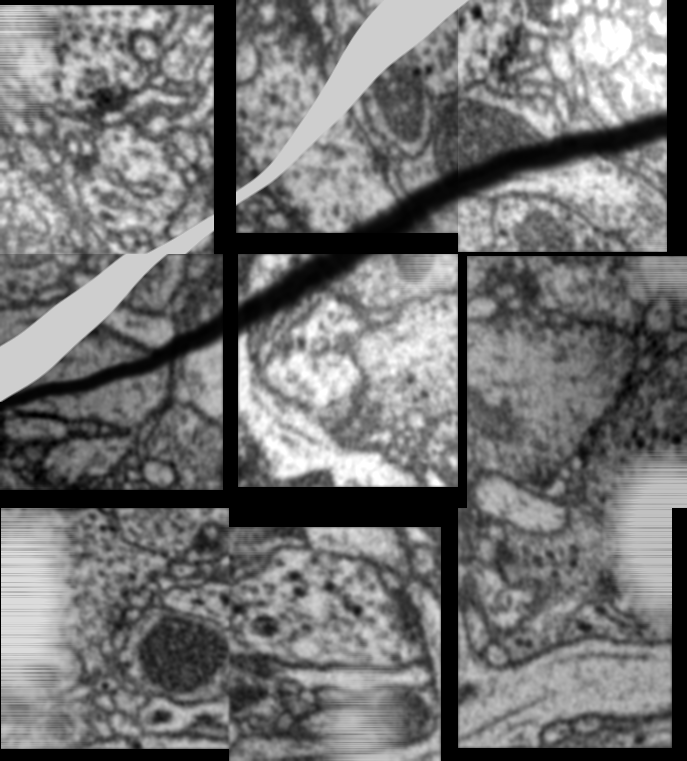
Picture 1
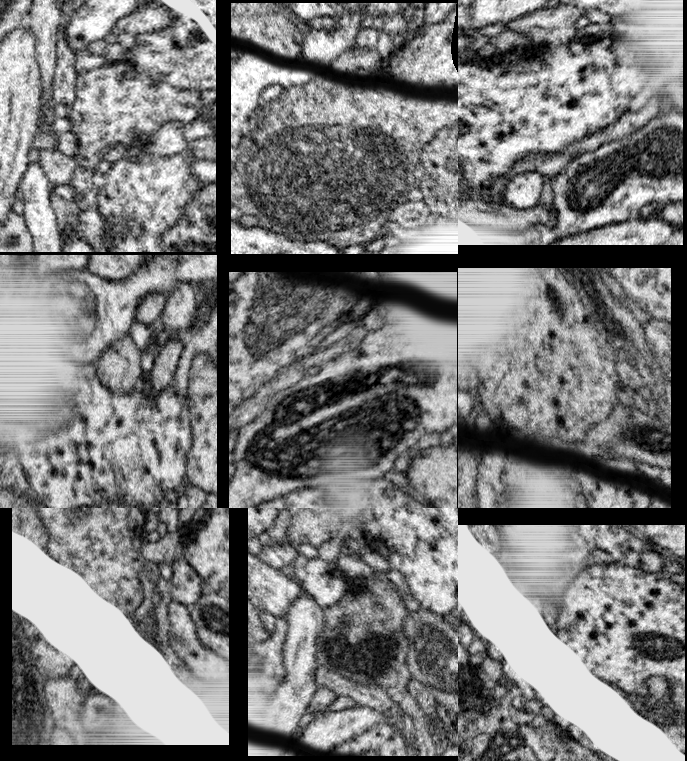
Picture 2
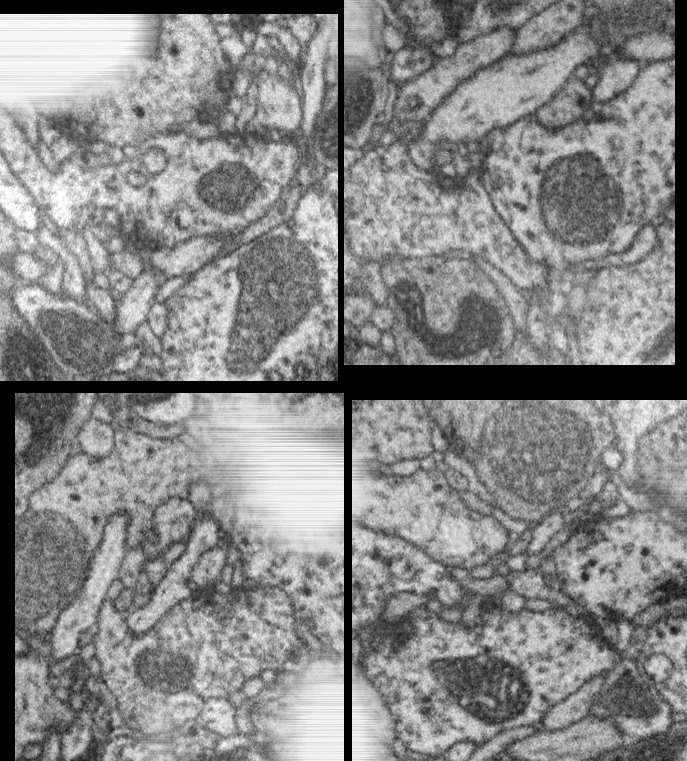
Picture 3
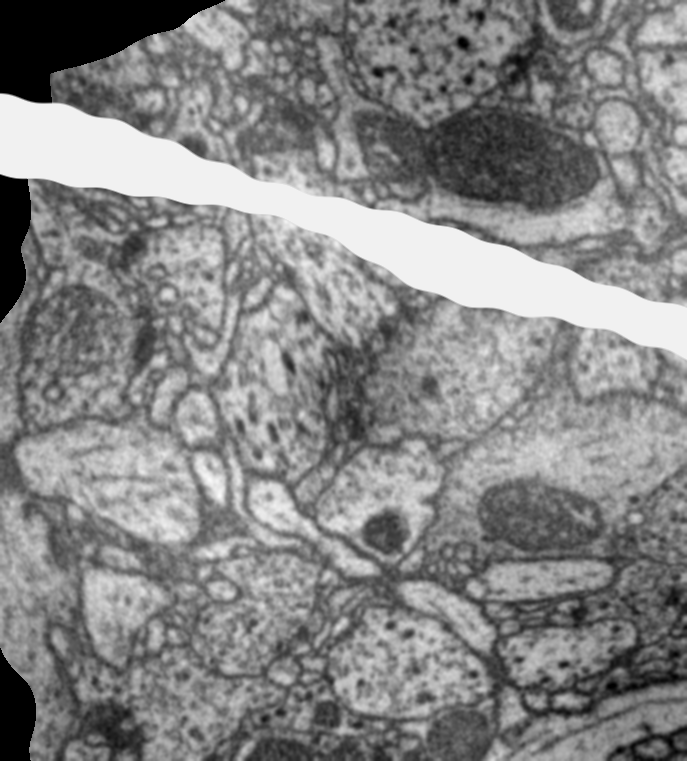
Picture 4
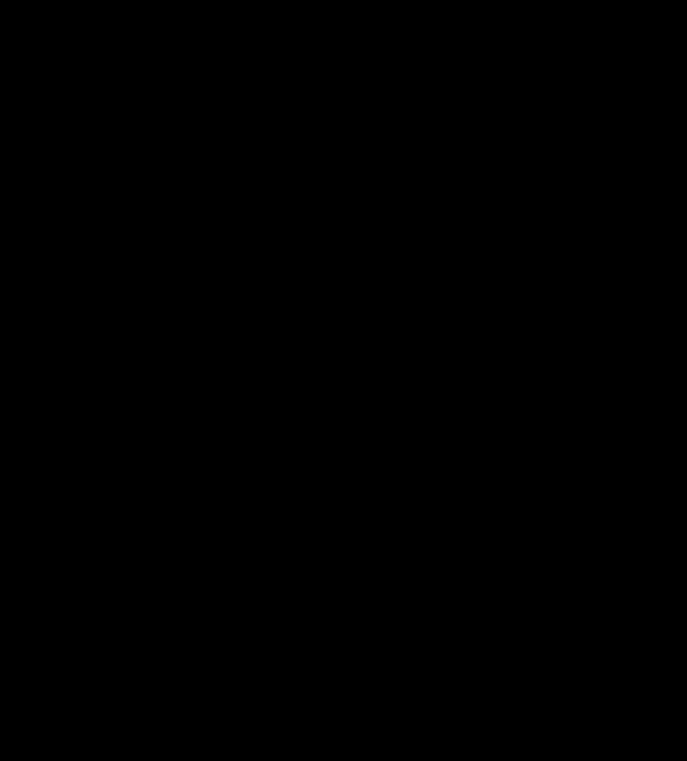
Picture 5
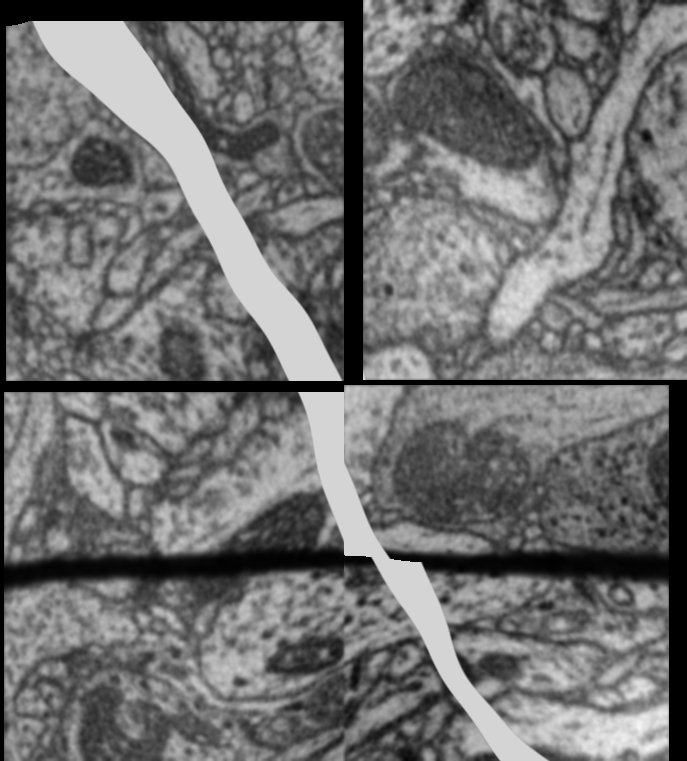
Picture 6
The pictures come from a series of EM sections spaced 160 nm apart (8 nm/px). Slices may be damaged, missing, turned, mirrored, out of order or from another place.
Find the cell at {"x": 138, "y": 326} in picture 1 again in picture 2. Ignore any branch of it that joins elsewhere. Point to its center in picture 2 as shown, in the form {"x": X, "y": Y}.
{"x": 187, "y": 585}

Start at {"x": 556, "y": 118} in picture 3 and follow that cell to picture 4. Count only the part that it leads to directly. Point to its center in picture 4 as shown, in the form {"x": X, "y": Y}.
{"x": 618, "y": 124}

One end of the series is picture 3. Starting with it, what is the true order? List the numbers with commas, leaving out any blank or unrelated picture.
3, 2, 6, 4, 1

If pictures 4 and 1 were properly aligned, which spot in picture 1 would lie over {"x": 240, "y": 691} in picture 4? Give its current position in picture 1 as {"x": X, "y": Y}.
{"x": 158, "y": 574}

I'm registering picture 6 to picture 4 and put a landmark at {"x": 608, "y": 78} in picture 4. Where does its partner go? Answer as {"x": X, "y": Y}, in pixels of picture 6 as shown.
{"x": 563, "y": 40}

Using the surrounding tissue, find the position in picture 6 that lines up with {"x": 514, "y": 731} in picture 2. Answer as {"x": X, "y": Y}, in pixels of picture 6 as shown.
{"x": 194, "y": 727}

